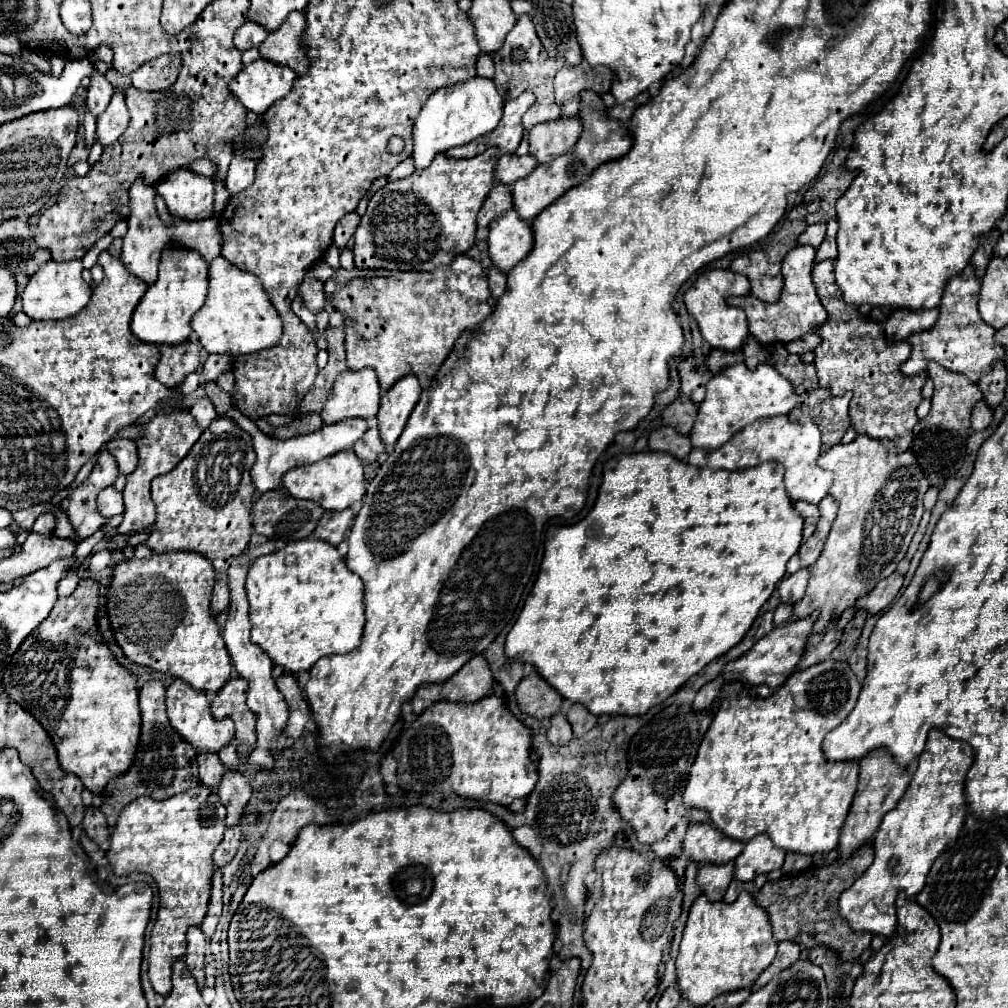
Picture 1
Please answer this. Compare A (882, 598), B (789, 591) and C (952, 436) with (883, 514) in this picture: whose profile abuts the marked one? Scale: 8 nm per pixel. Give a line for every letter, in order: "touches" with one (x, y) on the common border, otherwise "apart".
A: touches (874, 587)
B: touches (806, 587)
C: touches (920, 467)

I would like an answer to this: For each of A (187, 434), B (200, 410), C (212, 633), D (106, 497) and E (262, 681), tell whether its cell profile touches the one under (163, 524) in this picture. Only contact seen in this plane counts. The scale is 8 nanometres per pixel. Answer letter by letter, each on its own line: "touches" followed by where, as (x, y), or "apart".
A: touches (168, 472)
B: touches (209, 424)
C: touches (212, 566)
D: apart
E: touches (228, 579)

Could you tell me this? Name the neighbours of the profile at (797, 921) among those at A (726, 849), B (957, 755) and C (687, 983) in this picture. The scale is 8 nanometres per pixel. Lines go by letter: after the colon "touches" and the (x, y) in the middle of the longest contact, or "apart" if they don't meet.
A: apart
B: touches (848, 888)
C: touches (768, 918)

